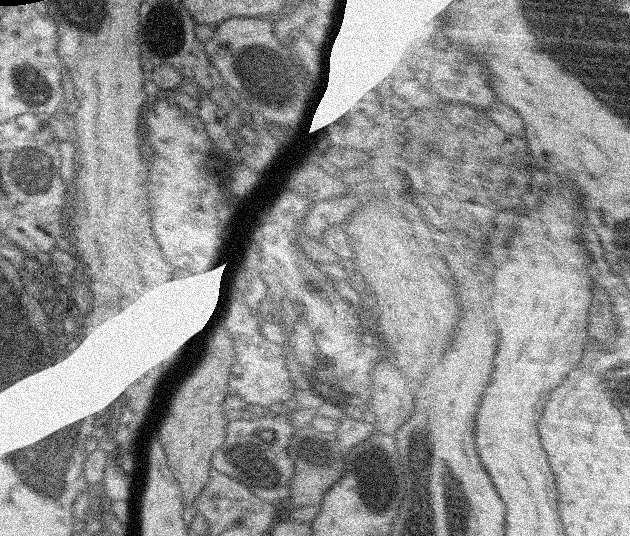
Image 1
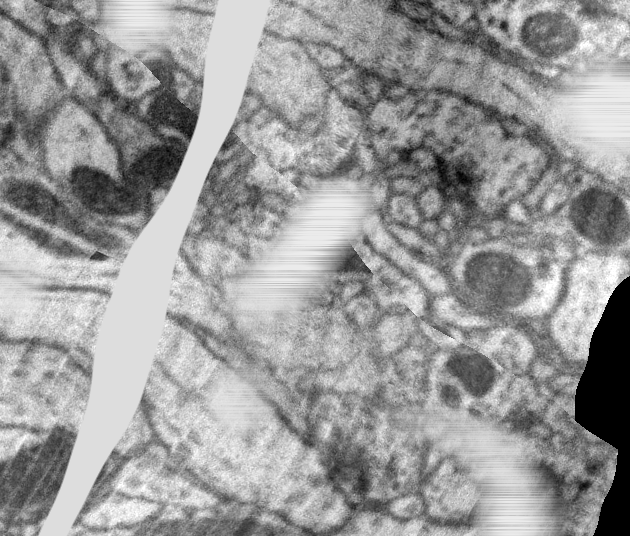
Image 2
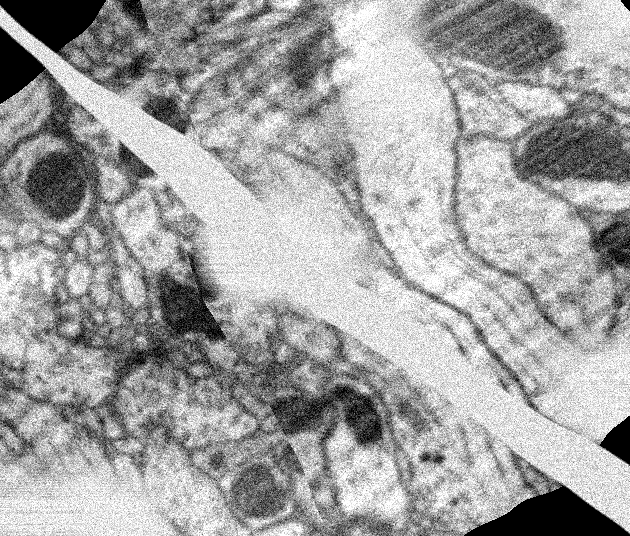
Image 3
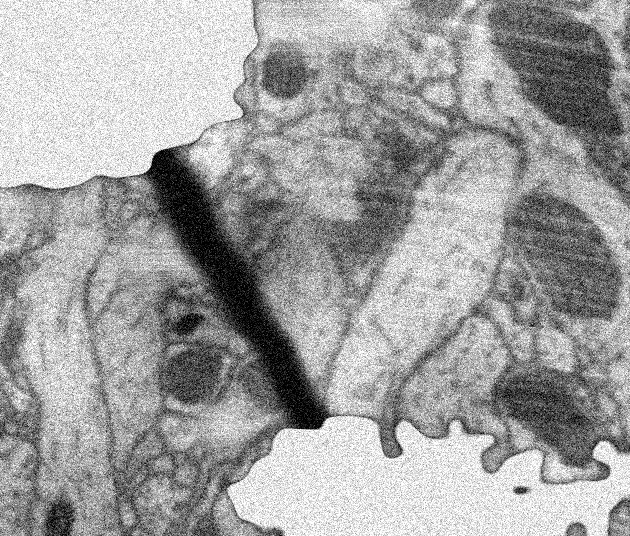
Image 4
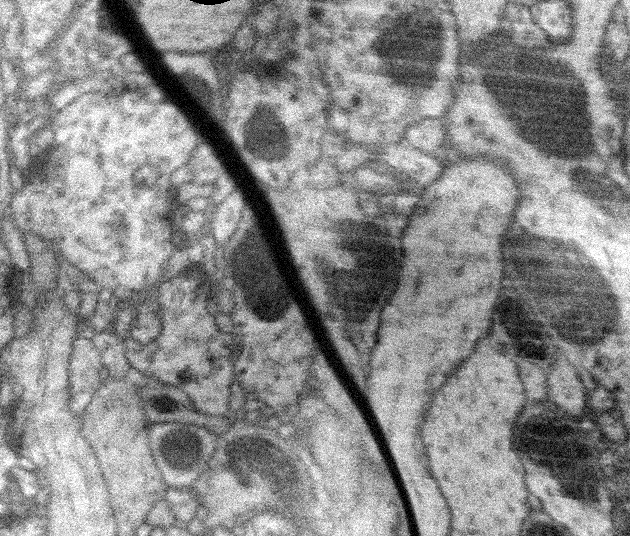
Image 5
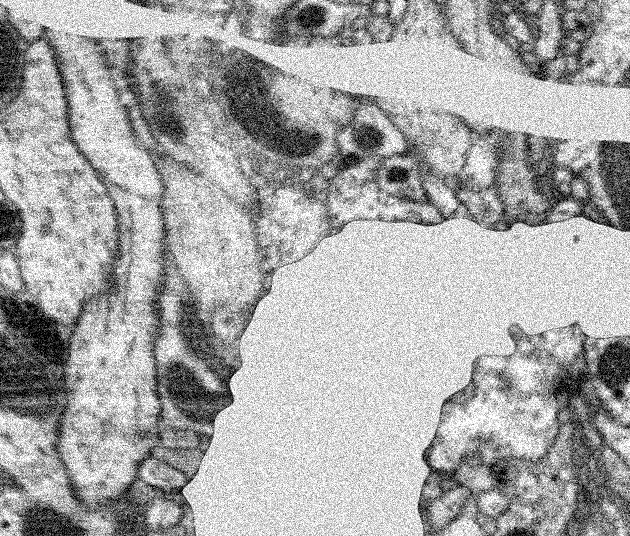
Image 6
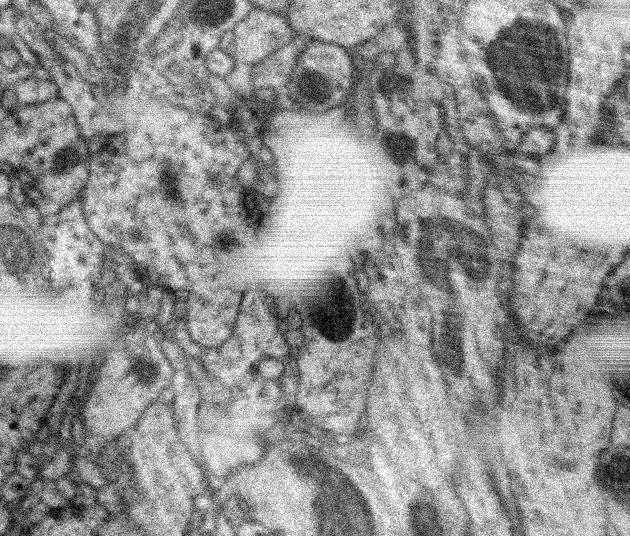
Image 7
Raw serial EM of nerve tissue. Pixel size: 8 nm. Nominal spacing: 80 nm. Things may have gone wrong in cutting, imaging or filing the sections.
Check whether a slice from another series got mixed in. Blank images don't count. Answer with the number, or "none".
none

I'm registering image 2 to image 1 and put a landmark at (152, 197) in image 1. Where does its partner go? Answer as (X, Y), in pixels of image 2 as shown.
(477, 113)

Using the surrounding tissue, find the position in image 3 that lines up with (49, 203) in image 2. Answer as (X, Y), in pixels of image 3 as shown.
(399, 417)

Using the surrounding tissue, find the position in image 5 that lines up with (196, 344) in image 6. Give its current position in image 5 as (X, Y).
(354, 299)

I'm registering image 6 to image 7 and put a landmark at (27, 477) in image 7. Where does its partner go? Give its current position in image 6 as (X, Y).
(569, 7)

